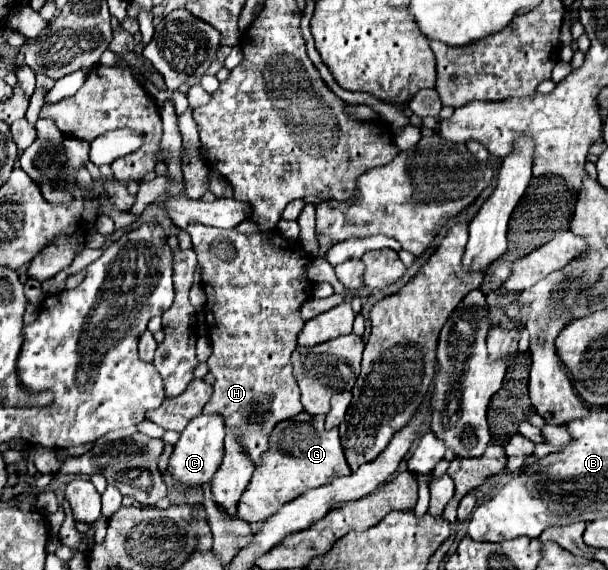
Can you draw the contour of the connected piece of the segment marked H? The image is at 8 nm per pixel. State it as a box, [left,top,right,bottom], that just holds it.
[186,220,314,466]

